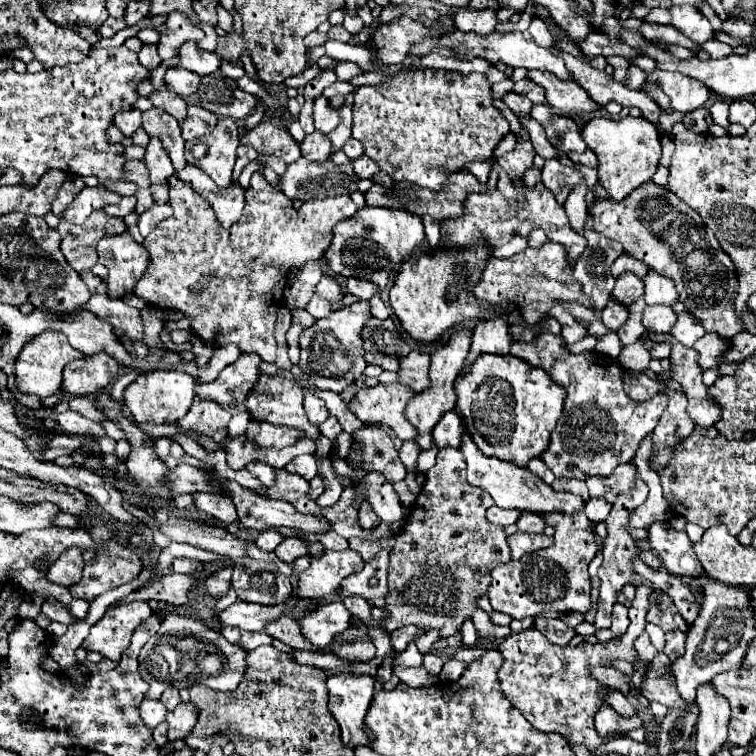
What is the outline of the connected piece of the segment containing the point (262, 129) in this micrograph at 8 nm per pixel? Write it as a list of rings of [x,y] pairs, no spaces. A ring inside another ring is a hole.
[[[262,121],[254,129],[244,131],[240,145],[252,145],[260,155],[276,155],[286,163],[300,159],[300,145],[284,127],[276,127],[270,121]]]

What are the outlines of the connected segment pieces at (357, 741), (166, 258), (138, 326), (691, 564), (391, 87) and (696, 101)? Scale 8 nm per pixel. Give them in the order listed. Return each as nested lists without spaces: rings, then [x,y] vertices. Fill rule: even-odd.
[[[334,673],[328,677],[326,685],[328,685],[328,693],[330,693],[328,709],[342,729],[342,745],[352,747],[352,749],[366,745],[372,749],[372,733],[368,733],[368,729],[364,725],[364,715],[374,697],[374,679],[368,675],[356,677],[356,675],[348,675],[348,673]]]
[[[260,173],[252,175],[250,187],[246,189],[246,205],[242,217],[230,227],[222,229],[210,205],[192,191],[192,187],[176,177],[168,177],[170,185],[170,207],[174,215],[162,221],[146,239],[144,247],[150,253],[150,265],[144,277],[136,283],[132,291],[136,297],[144,299],[150,307],[158,309],[174,309],[182,311],[190,317],[192,331],[210,345],[226,345],[236,343],[244,353],[256,353],[262,361],[276,361],[276,339],[274,339],[274,323],[278,317],[278,309],[282,307],[282,293],[288,283],[287,274],[290,265],[304,265],[306,261],[320,259],[324,249],[330,245],[332,227],[341,220],[350,218],[358,210],[348,195],[333,198],[311,199],[296,211],[292,201],[276,187],[272,187]],[[196,275],[210,275],[210,283],[202,287],[200,293],[192,293],[190,289],[196,285]],[[228,279],[246,279],[240,285],[228,283]]]
[[[102,283],[96,289],[96,293],[84,303],[84,309],[88,309],[90,313],[96,313],[96,317],[100,317],[102,321],[108,321],[114,329],[122,329],[122,333],[132,341],[142,339],[144,335],[140,311],[126,305],[122,299],[112,301],[106,293],[106,283]]]
[[[656,521],[648,527],[648,545],[658,553],[664,561],[664,567],[672,575],[690,575],[698,577],[704,573],[696,553],[692,551],[692,543],[686,531],[674,529],[668,521]]]
[[[424,67],[406,75],[398,73],[386,83],[360,87],[354,93],[352,113],[352,137],[362,141],[364,153],[394,181],[406,179],[430,191],[440,191],[448,175],[468,161],[492,163],[494,147],[510,131],[492,103],[490,83],[474,71],[464,75]]]
[[[654,69],[648,73],[648,81],[656,81],[656,85],[660,85],[660,89],[670,97],[672,109],[680,113],[690,113],[710,99],[710,89],[706,85],[700,85],[700,81],[682,73]]]

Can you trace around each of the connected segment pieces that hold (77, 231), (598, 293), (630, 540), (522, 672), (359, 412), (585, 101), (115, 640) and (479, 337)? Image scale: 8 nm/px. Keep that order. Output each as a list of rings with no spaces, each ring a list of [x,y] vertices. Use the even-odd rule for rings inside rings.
[[[94,211],[84,225],[72,225],[68,221],[62,221],[58,225],[58,233],[62,237],[60,249],[68,265],[72,265],[72,269],[80,273],[92,269],[98,263],[98,241],[102,237],[120,235],[122,231],[126,231],[122,217],[110,217],[104,211]]]
[[[584,223],[584,237],[588,241],[584,257],[574,265],[574,279],[580,283],[582,293],[590,299],[586,301],[598,315],[610,299],[614,289],[614,277],[610,275],[610,265],[618,255],[622,255],[622,245],[596,233],[588,223]]]
[[[636,477],[634,481],[634,487],[632,491],[628,493],[628,497],[616,497],[616,501],[612,503],[612,511],[606,519],[606,525],[608,525],[608,539],[604,541],[602,545],[602,553],[604,553],[604,561],[602,561],[602,567],[598,571],[598,577],[600,577],[600,599],[598,599],[598,613],[594,617],[594,627],[596,629],[608,629],[610,625],[610,613],[612,613],[612,607],[616,605],[618,601],[618,591],[632,579],[634,571],[632,571],[632,559],[640,555],[640,547],[636,545],[634,537],[626,531],[628,527],[628,517],[630,513],[634,511],[634,507],[642,505],[648,497],[648,485],[642,481],[642,477]]]
[[[638,585],[636,597],[630,607],[630,627],[618,641],[608,643],[580,643],[576,647],[560,647],[552,645],[538,629],[526,629],[520,633],[512,633],[498,645],[498,651],[504,657],[502,669],[498,669],[498,679],[502,693],[512,701],[512,705],[528,719],[534,729],[540,731],[556,731],[566,741],[582,743],[590,751],[596,751],[604,739],[594,731],[594,715],[602,705],[600,689],[604,687],[596,679],[590,677],[590,669],[598,665],[610,665],[610,659],[626,659],[634,663],[638,659],[634,651],[634,639],[646,627],[646,613],[648,613],[648,595],[652,593],[650,585]]]
[[[400,383],[376,385],[372,389],[360,389],[354,393],[354,399],[348,403],[348,409],[362,423],[380,423],[394,431],[400,441],[414,439],[418,433],[404,419],[404,405],[414,397],[412,389]]]
[[[536,69],[528,71],[528,79],[546,89],[548,105],[554,107],[560,115],[576,119],[582,113],[602,109],[596,101],[592,101],[592,97],[588,97],[588,93],[576,81],[560,81],[558,77],[552,77],[552,73]]]
[[[144,601],[118,605],[108,609],[104,617],[92,625],[90,635],[84,639],[82,647],[88,651],[96,651],[106,659],[120,661],[122,653],[130,645],[130,637],[134,629],[152,615],[152,609]]]
[[[504,317],[490,319],[490,321],[480,321],[474,331],[472,331],[472,345],[468,353],[468,361],[464,363],[462,373],[468,373],[472,367],[472,361],[480,353],[496,353],[496,355],[508,355],[510,353],[510,343],[512,337],[508,333],[508,323]]]

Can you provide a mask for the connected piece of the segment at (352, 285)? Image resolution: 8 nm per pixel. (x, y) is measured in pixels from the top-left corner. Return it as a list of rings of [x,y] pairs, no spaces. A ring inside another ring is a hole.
[[[348,279],[346,281],[346,291],[362,301],[370,301],[370,297],[374,297],[378,293],[378,287],[374,283],[368,281],[358,281],[358,279]]]

